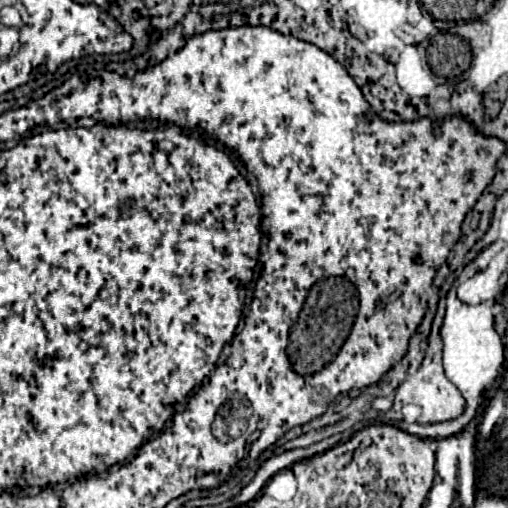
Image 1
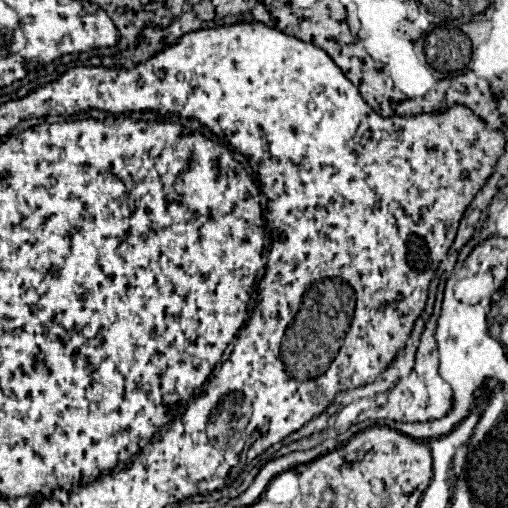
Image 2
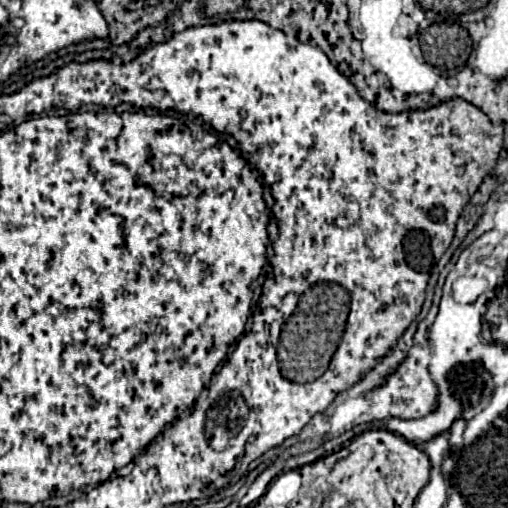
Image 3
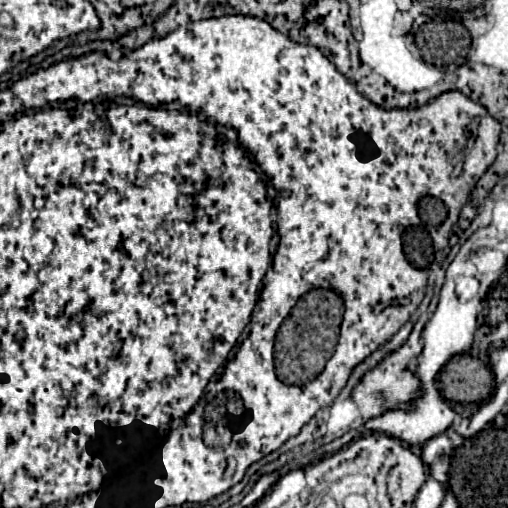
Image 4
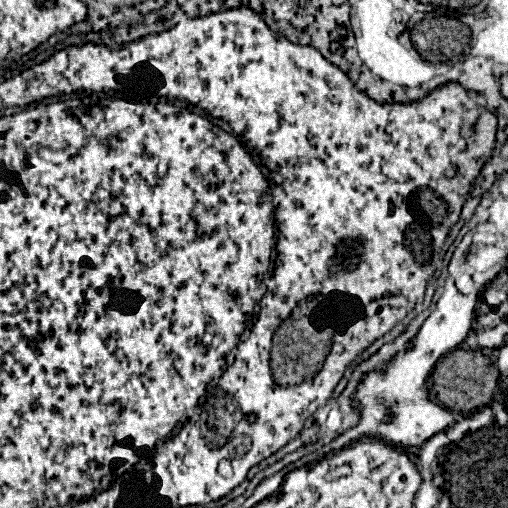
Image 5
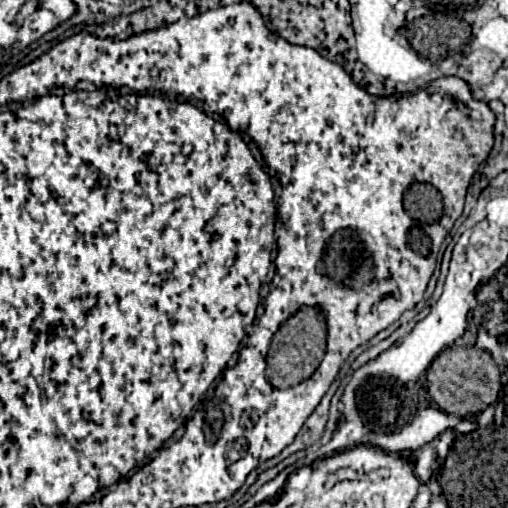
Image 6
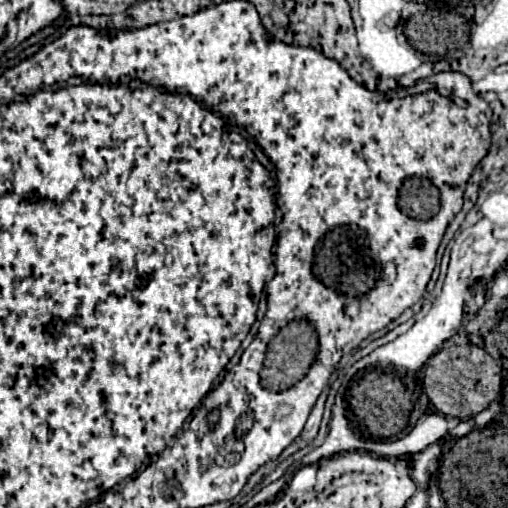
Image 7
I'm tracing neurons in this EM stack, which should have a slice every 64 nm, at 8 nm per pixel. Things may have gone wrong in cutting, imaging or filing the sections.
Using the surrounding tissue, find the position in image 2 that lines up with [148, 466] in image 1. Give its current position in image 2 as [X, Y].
[148, 466]

